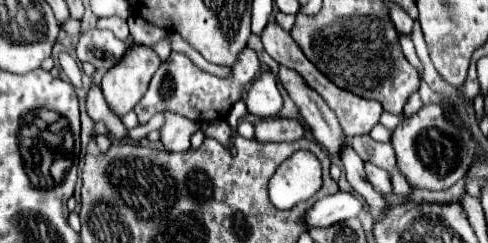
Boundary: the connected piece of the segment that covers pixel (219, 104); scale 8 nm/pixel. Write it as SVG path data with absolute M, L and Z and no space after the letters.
M245 48L243 52L239 52L239 58L231 66L231 74L227 78L219 78L209 72L203 72L185 54L173 52L165 62L161 62L159 70L155 72L149 84L149 90L145 92L141 102L135 106L135 114L139 116L141 124L147 124L153 114L163 112L163 110L175 110L197 122L225 118L231 106L243 98L245 88L253 84L253 80L259 74L261 74L261 62L253 48Z

